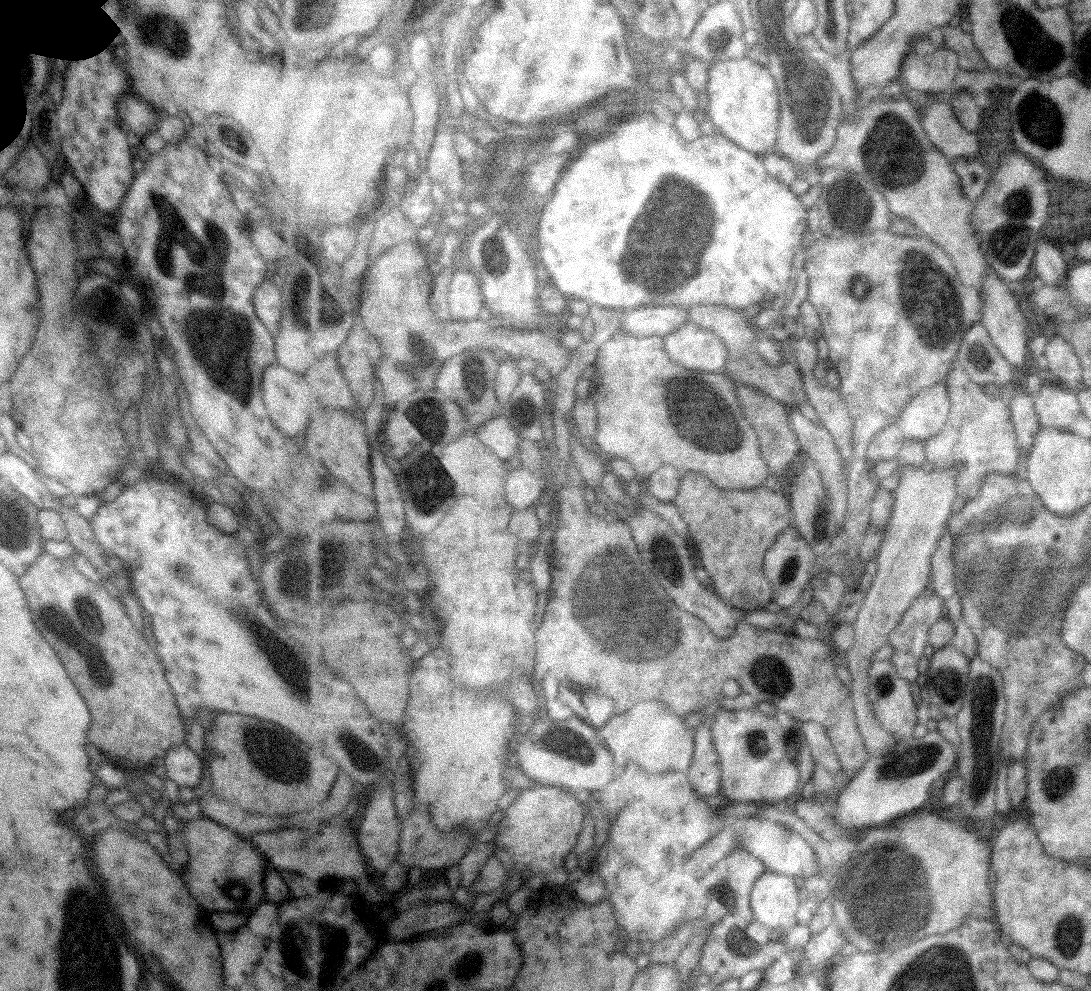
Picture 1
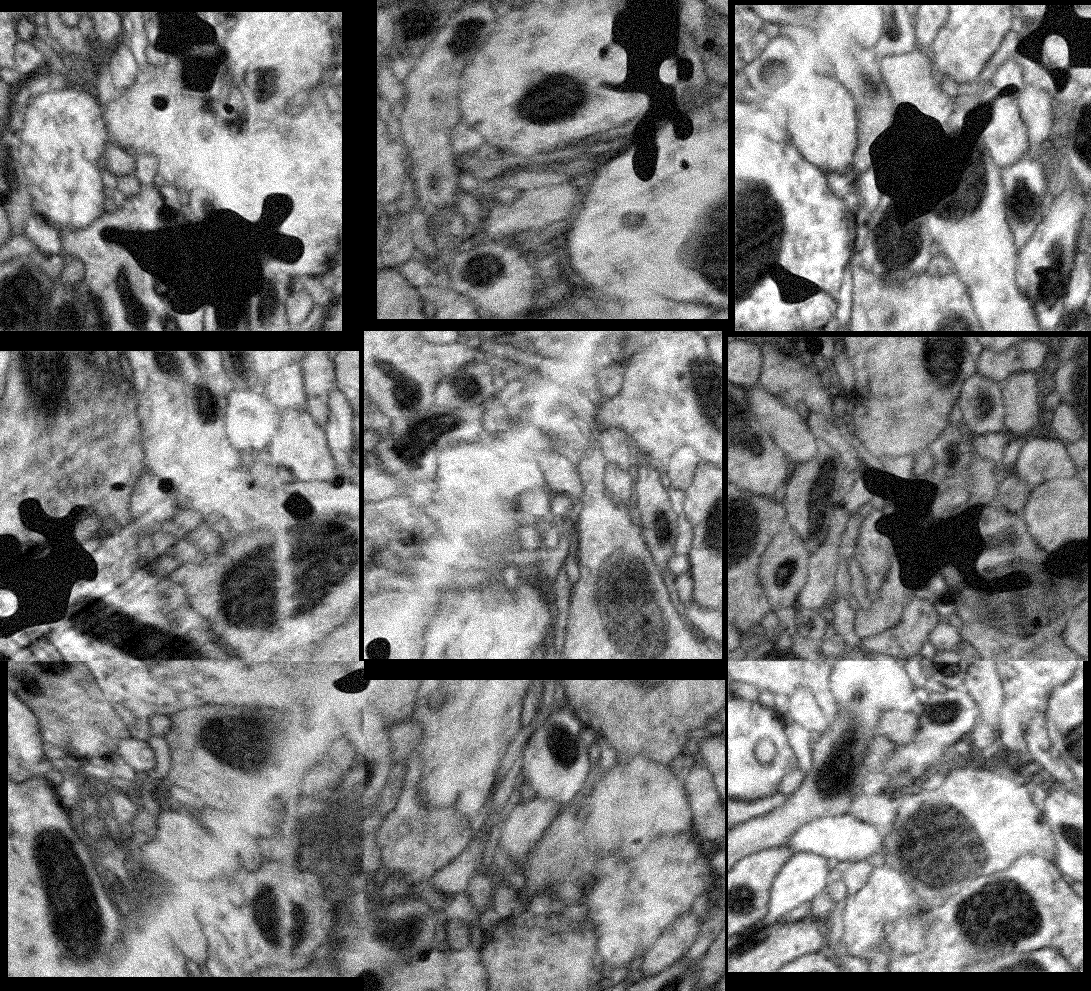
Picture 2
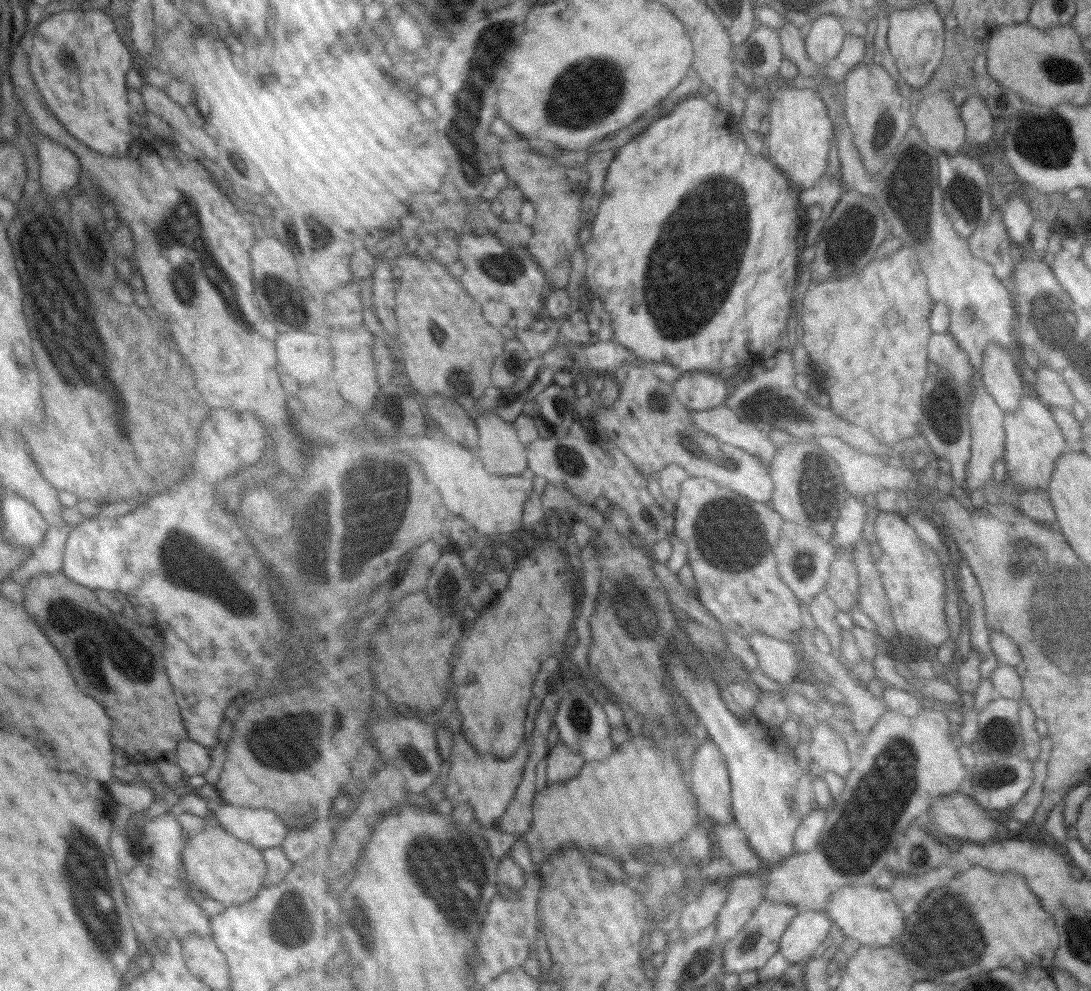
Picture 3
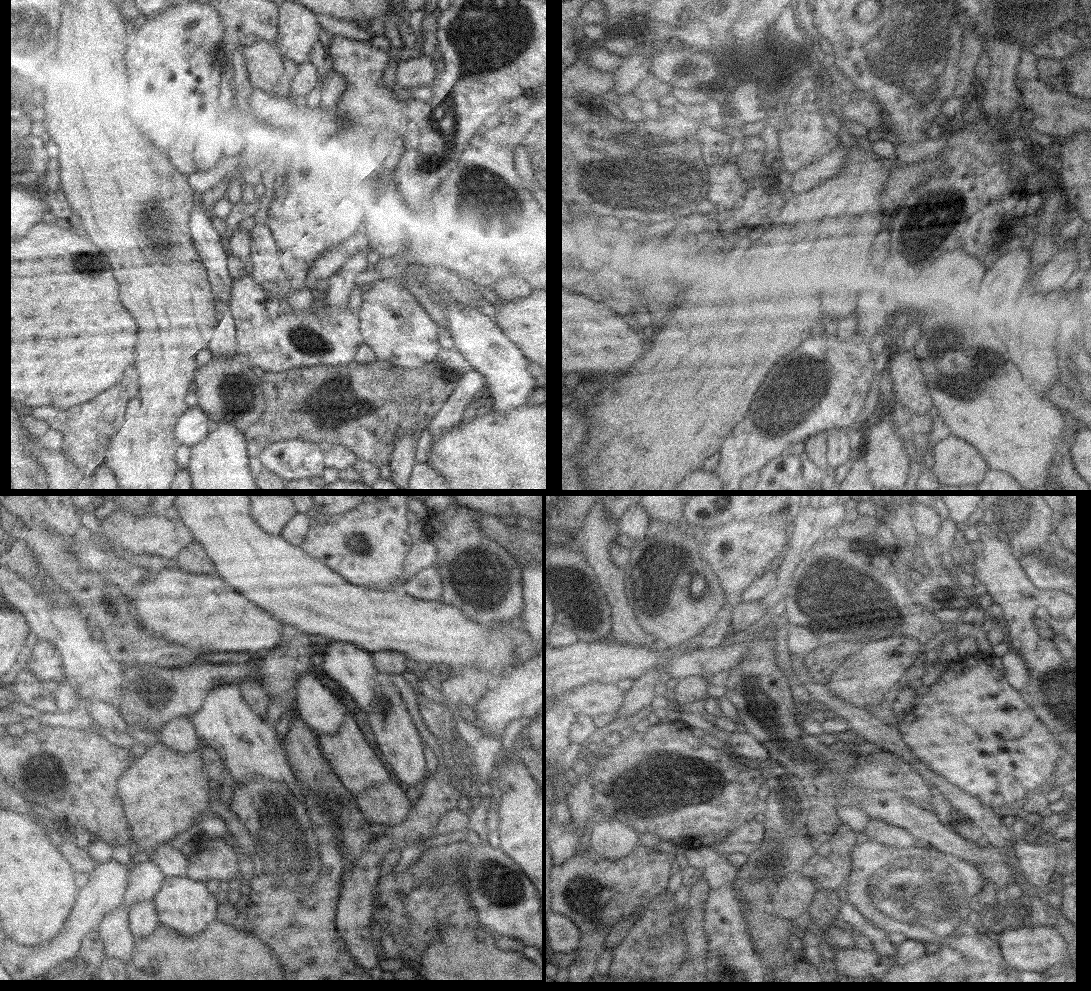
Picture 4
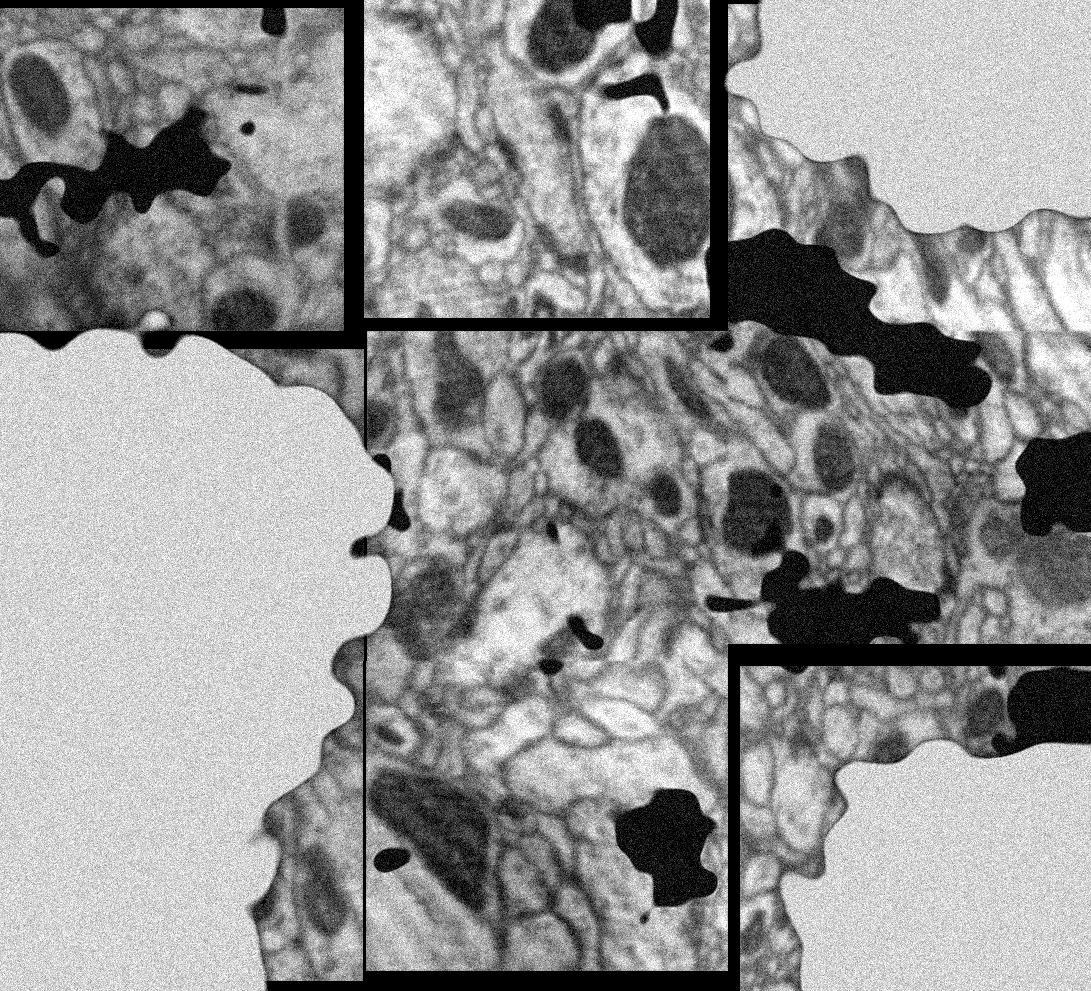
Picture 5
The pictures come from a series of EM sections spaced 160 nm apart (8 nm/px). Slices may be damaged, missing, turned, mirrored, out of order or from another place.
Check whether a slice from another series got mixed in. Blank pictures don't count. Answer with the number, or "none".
4

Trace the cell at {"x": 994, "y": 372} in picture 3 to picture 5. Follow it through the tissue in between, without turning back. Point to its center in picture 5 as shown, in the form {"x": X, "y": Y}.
{"x": 1023, "y": 413}

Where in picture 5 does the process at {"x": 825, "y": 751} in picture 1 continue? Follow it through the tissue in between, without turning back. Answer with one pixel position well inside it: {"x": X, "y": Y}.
{"x": 840, "y": 731}

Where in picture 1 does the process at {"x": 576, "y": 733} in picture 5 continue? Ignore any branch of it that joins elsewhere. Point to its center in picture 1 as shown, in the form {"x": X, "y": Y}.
{"x": 543, "y": 827}

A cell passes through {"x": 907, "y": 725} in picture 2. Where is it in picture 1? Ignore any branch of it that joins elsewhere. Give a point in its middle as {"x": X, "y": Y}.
{"x": 923, "y": 504}

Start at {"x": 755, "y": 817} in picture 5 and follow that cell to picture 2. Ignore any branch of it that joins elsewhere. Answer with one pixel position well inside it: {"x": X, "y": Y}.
{"x": 736, "y": 812}

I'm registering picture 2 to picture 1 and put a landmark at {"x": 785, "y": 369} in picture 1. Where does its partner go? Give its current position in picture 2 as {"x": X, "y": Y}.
{"x": 806, "y": 389}

